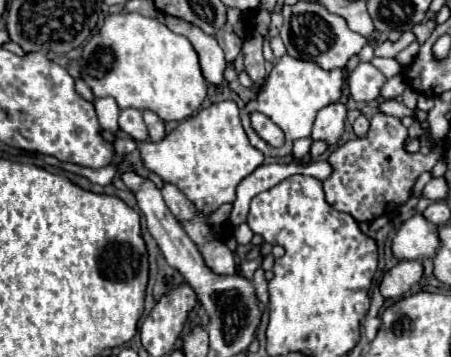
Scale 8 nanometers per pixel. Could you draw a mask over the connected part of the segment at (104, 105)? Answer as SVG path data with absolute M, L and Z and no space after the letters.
M103 97L103 99L93 99L93 107L97 111L97 117L99 117L99 123L103 129L111 131L115 137L119 135L125 135L119 125L117 125L117 117L119 117L119 105L115 103L113 97Z

